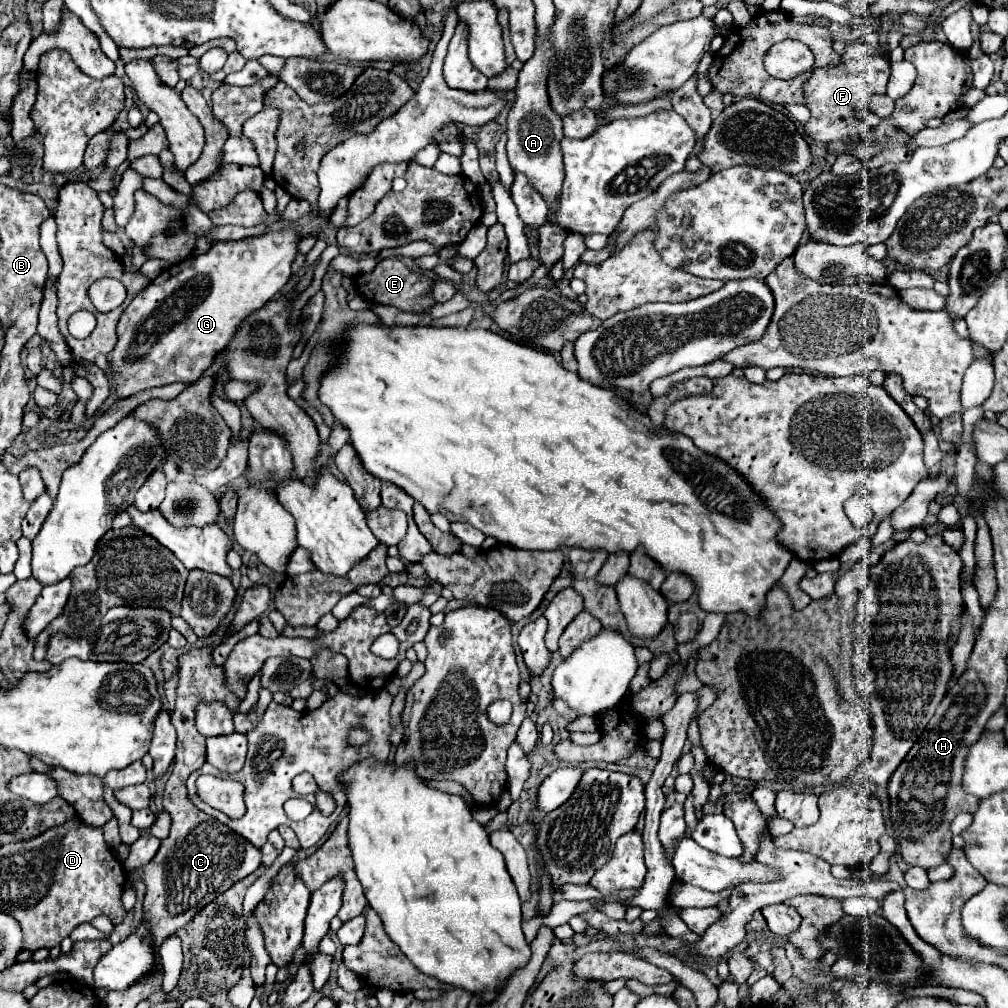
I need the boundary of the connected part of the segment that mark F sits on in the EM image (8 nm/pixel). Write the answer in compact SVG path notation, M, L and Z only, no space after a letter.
M856 40L852 44L846 44L840 60L842 62L838 62L836 66L816 68L812 78L804 82L804 104L810 110L810 120L804 122L804 130L816 142L830 144L834 140L846 140L850 136L868 136L872 128L858 118L858 112L870 106L874 94L886 94L891 74L890 63L880 56L874 56L874 48Z

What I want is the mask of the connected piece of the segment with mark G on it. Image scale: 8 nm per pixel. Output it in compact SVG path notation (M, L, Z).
M280 230L246 240L216 242L206 254L198 258L186 258L154 278L150 286L144 288L122 312L118 322L118 342L108 354L112 370L110 378L118 400L134 396L146 388L166 386L172 382L196 382L232 340L236 326L240 326L246 316L260 310L288 284L290 264L298 254L298 240L300 236L296 232Z

